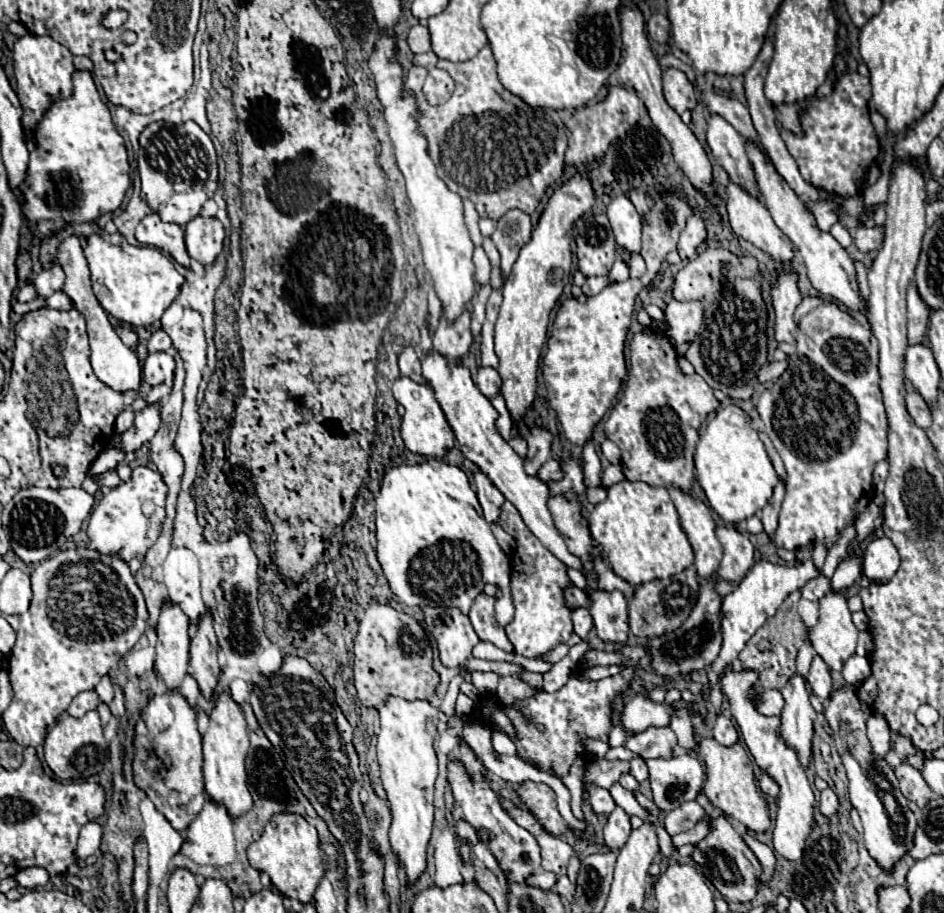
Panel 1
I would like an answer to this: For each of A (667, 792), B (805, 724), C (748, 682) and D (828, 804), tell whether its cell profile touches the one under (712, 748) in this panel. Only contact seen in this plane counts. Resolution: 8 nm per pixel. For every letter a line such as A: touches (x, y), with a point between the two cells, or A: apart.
A: touches (703, 768)
B: apart
C: touches (748, 753)
D: apart

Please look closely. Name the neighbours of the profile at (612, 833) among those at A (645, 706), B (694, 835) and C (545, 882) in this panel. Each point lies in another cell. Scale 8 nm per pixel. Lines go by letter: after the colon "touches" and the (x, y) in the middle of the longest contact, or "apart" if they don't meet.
A: apart
B: apart
C: apart

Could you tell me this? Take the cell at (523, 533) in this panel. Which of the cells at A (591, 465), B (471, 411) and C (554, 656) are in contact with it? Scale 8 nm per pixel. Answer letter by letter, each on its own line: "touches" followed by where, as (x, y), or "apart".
A: apart
B: touches (534, 534)
C: touches (552, 648)

